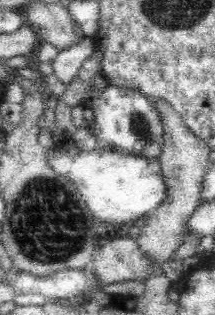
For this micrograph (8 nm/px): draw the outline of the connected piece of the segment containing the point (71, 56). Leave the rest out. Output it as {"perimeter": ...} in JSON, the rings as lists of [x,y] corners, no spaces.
{"perimeter":[[[83,36],[70,47],[61,50],[52,61],[53,65],[53,79],[60,79],[62,82],[68,84],[72,77],[76,75],[79,67],[94,53],[92,50],[92,42],[90,38]]]}

